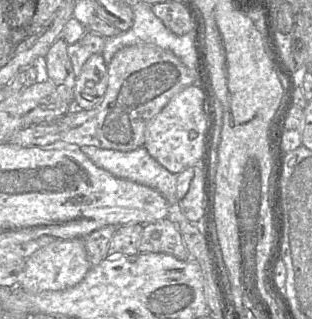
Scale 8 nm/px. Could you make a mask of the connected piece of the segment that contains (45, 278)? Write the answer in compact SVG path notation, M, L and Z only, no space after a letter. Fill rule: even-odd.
M83 238L55 239L26 259L16 286L27 293L64 290L81 282L90 269Z

